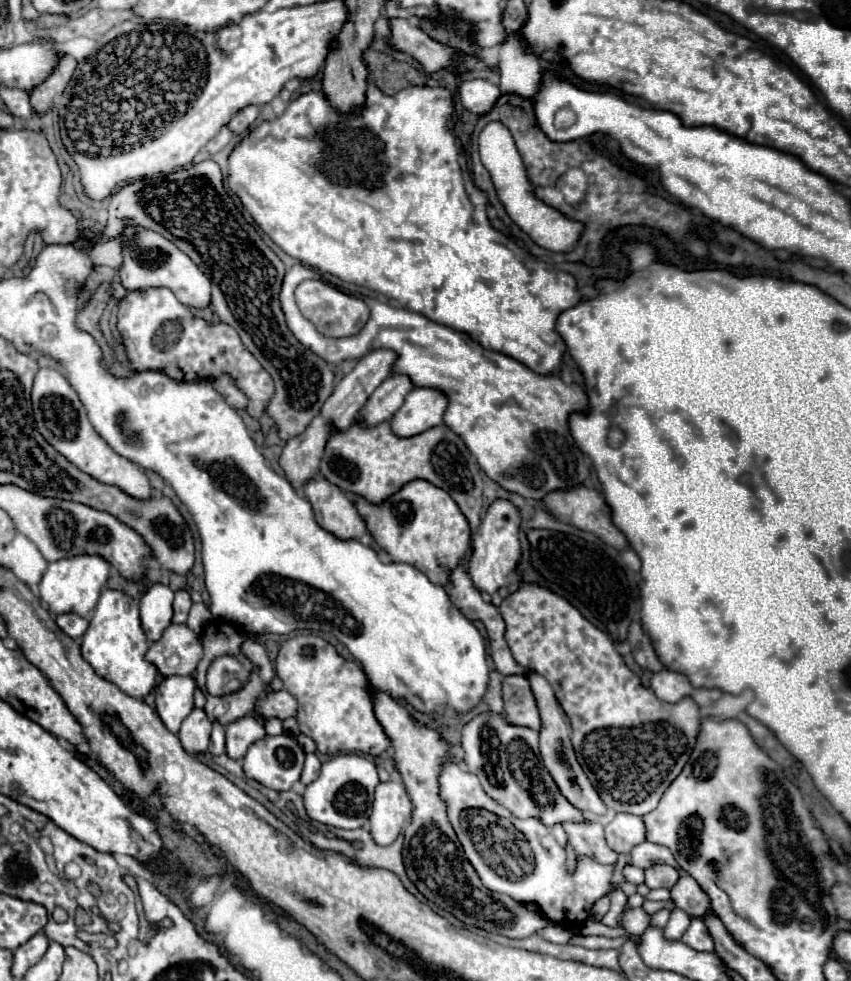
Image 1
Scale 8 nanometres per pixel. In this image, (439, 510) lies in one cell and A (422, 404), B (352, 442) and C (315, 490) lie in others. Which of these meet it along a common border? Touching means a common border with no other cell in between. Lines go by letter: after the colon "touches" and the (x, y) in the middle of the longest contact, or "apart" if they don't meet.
A: apart
B: touches (433, 485)
C: touches (360, 514)

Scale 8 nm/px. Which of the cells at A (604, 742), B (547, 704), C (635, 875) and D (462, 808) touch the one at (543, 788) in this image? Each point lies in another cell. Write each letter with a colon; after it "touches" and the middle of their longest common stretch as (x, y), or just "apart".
A: apart
B: touches (553, 779)
C: apart
D: touches (501, 803)

